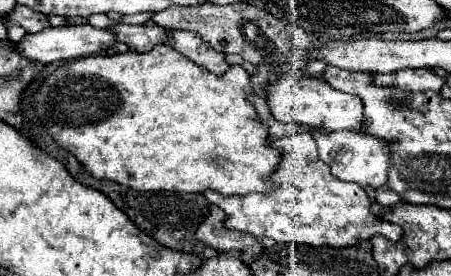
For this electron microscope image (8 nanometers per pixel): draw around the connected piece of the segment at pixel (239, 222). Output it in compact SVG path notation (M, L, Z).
M305 132L305 134L285 136L285 138L273 140L273 142L271 142L271 146L275 146L275 148L279 148L279 150L285 150L285 152L283 152L283 162L281 162L281 166L285 168L285 170L283 170L283 176L281 176L281 170L279 170L277 174L273 174L273 180L279 184L279 188L275 188L275 190L271 190L271 192L267 192L267 194L255 194L255 192L253 192L253 194L245 194L245 196L223 196L223 194L217 194L217 192L213 192L213 190L207 190L207 192L205 192L207 200L209 200L211 204L219 206L219 208L221 208L221 210L229 216L227 228L231 228L231 230L239 230L239 232L245 232L245 234L251 234L251 236L255 236L255 238L265 238L265 236L269 236L269 238L273 238L275 242L295 242L295 244L331 246L331 248L345 248L345 246L353 246L353 244L357 244L359 240L369 240L369 238L373 238L373 236L385 236L385 238L389 238L391 242L397 242L397 238L401 238L401 226L391 224L391 222L385 222L383 218L377 218L377 216L371 212L371 204L373 204L373 202L369 200L367 192L365 192L361 186L357 186L355 182L341 182L341 180L333 178L333 174L329 174L329 166L317 158L317 146L315 146L315 140L311 138L311 134L307 134L307 132Z

